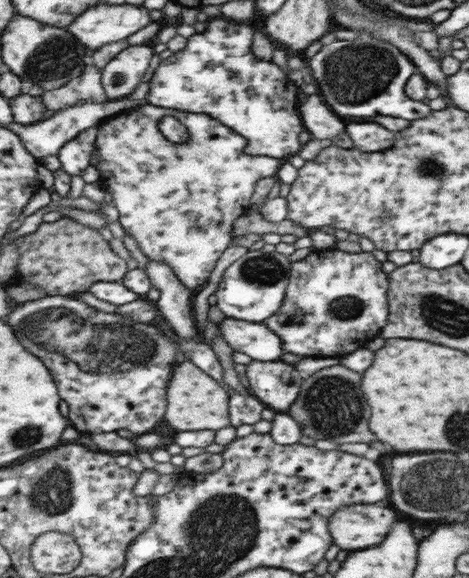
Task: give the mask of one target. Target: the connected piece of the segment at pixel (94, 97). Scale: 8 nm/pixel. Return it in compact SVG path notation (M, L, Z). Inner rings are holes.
M87 61L83 75L72 79L62 88L43 91L40 95L47 109L57 111L65 107L79 105L79 101L87 103L105 103L110 101L107 92L103 89L102 70Z

